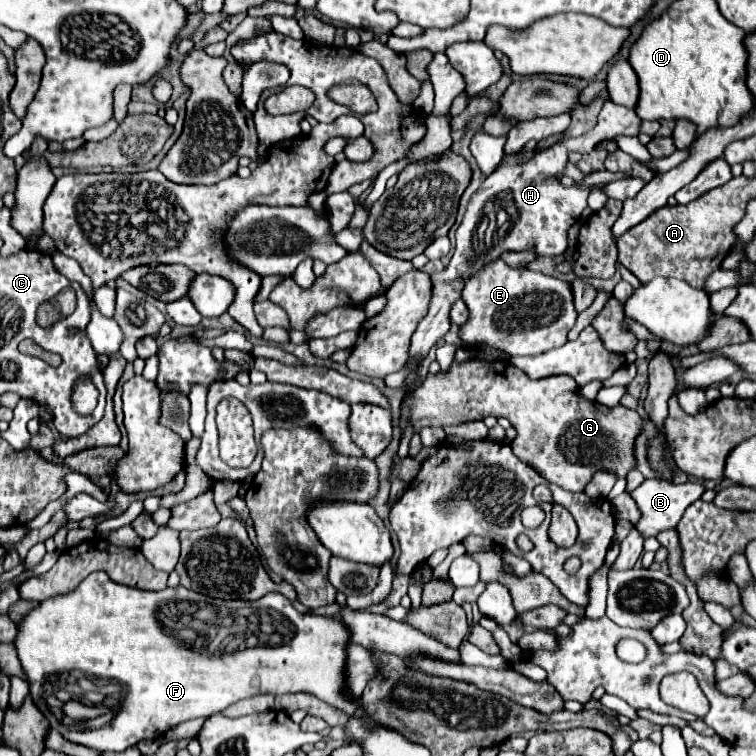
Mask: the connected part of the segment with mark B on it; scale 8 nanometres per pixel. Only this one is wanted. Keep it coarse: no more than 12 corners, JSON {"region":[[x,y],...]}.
{"region":[[644,480],[630,496],[648,538],[676,528],[702,496],[698,482]]}

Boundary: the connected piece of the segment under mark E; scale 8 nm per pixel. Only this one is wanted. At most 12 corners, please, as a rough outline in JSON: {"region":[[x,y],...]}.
{"region":[[502,262],[466,280],[466,346],[564,346],[570,282]]}

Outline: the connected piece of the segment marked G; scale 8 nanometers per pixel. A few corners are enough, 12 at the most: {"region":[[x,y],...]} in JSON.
{"region":[[506,360],[428,374],[409,424],[486,416],[518,430],[512,452],[564,490],[636,468],[644,420],[532,380]]}

